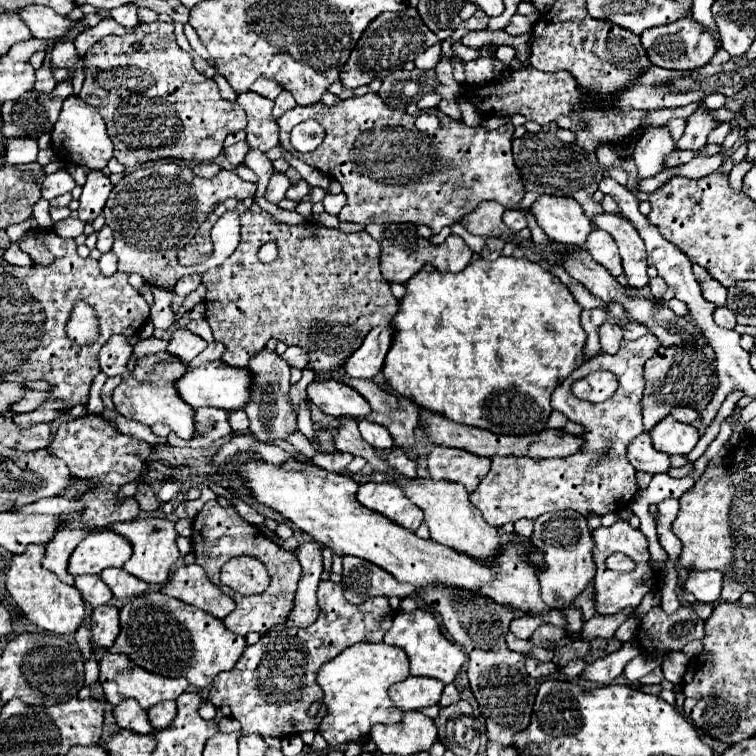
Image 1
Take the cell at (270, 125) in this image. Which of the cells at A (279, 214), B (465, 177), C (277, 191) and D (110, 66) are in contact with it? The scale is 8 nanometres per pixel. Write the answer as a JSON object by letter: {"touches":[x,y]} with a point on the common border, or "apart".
{"A":"apart","B":{"touches":[278,131]},"C":"apart","D":{"touches":[244,113]}}

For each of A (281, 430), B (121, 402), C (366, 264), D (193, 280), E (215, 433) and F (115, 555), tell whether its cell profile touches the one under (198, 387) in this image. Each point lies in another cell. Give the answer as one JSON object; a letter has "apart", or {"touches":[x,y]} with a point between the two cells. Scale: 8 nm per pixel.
{"A":{"touches":[250,387]},"B":{"touches":[183,399]},"C":{"touches":[231,366]},"D":"apart","E":{"touches":[213,407]},"F":"apart"}

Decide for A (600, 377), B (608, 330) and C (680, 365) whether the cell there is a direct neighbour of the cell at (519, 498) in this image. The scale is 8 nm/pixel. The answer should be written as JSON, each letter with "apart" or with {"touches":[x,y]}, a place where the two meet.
{"A":{"touches":[588,375]},"B":{"touches":[614,353]},"C":{"touches":[644,387]}}

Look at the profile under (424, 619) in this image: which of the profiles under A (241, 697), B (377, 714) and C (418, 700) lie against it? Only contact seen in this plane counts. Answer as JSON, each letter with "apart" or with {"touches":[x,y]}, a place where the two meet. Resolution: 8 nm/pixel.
{"A":{"touches":[390,627]},"B":{"touches":[403,651]},"C":{"touches":[429,677]}}

